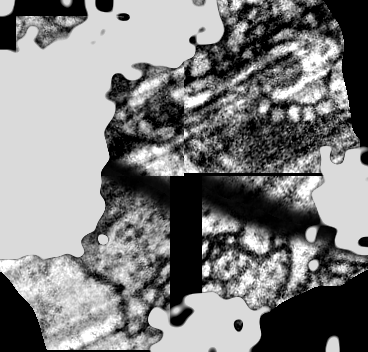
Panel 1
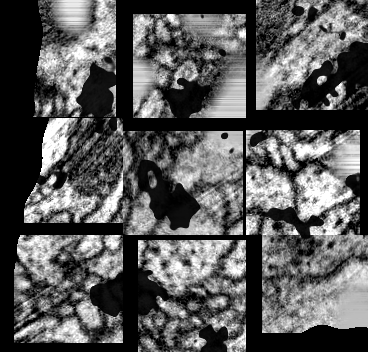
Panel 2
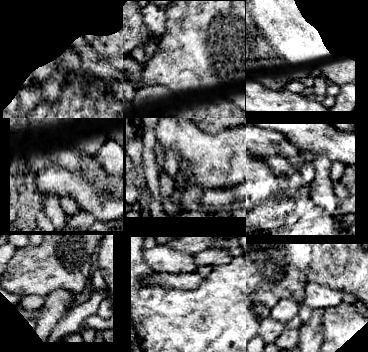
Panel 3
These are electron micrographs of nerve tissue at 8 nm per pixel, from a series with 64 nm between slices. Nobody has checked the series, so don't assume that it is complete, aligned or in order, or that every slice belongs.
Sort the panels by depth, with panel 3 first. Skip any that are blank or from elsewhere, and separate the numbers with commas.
3, 1, 2

